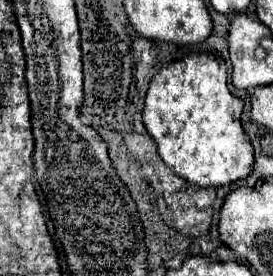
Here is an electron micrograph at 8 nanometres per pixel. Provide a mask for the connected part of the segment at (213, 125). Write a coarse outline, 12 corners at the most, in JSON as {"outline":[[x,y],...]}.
{"outline":[[193,52],[155,74],[143,124],[201,188],[255,164],[225,60]]}

